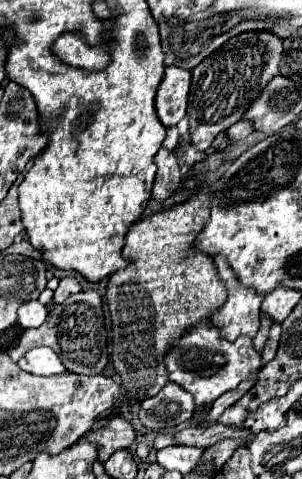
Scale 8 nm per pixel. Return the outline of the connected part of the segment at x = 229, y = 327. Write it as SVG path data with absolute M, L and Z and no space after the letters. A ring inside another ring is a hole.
M216 257L214 265L220 281L228 289L228 299L222 309L212 315L212 323L228 341L236 341L238 337L256 337L260 327L260 303L264 297L248 287L242 287L224 257Z

